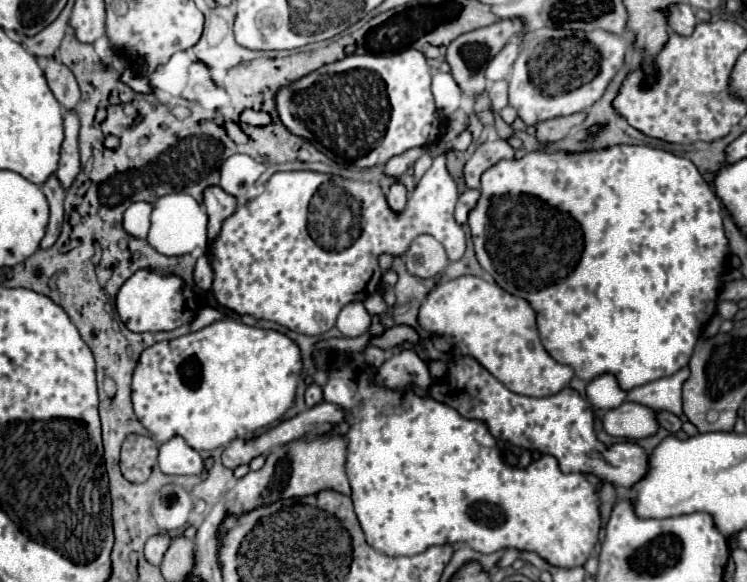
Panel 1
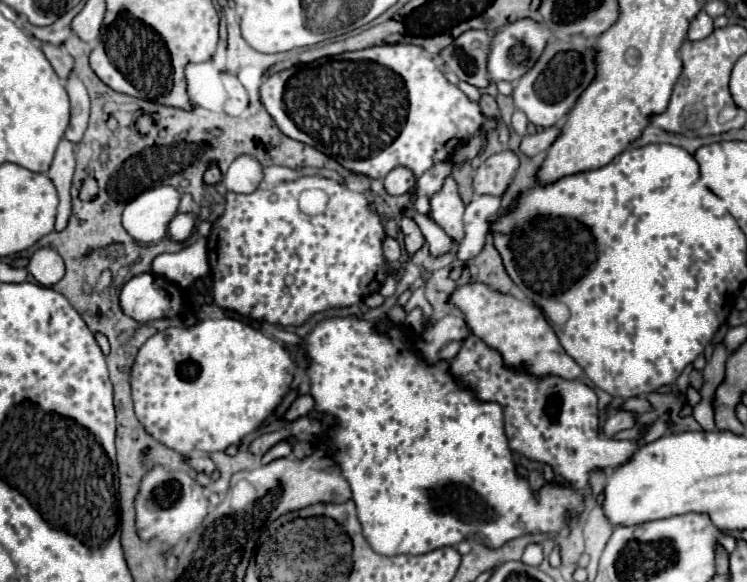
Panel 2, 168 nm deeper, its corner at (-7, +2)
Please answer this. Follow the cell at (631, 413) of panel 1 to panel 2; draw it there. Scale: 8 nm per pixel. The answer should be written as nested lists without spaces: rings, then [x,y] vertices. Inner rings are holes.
[[[618,411],[618,413],[614,413],[606,419],[602,433],[604,433],[604,437],[614,437],[618,431],[628,429],[632,425],[634,425],[634,415],[628,413],[628,411]]]

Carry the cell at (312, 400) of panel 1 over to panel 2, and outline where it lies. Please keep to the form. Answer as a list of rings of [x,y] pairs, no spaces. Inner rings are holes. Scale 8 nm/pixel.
[[[302,395],[302,397],[296,399],[296,401],[290,405],[290,409],[284,413],[284,419],[286,419],[286,421],[296,421],[296,419],[308,415],[308,413],[312,411],[312,407],[314,407],[312,397],[310,397],[310,395]]]

